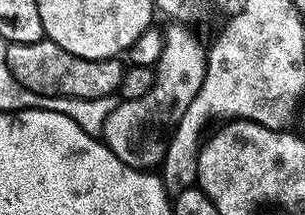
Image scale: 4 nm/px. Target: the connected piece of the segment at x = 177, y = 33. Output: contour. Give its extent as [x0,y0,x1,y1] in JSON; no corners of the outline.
[103,23,206,171]

